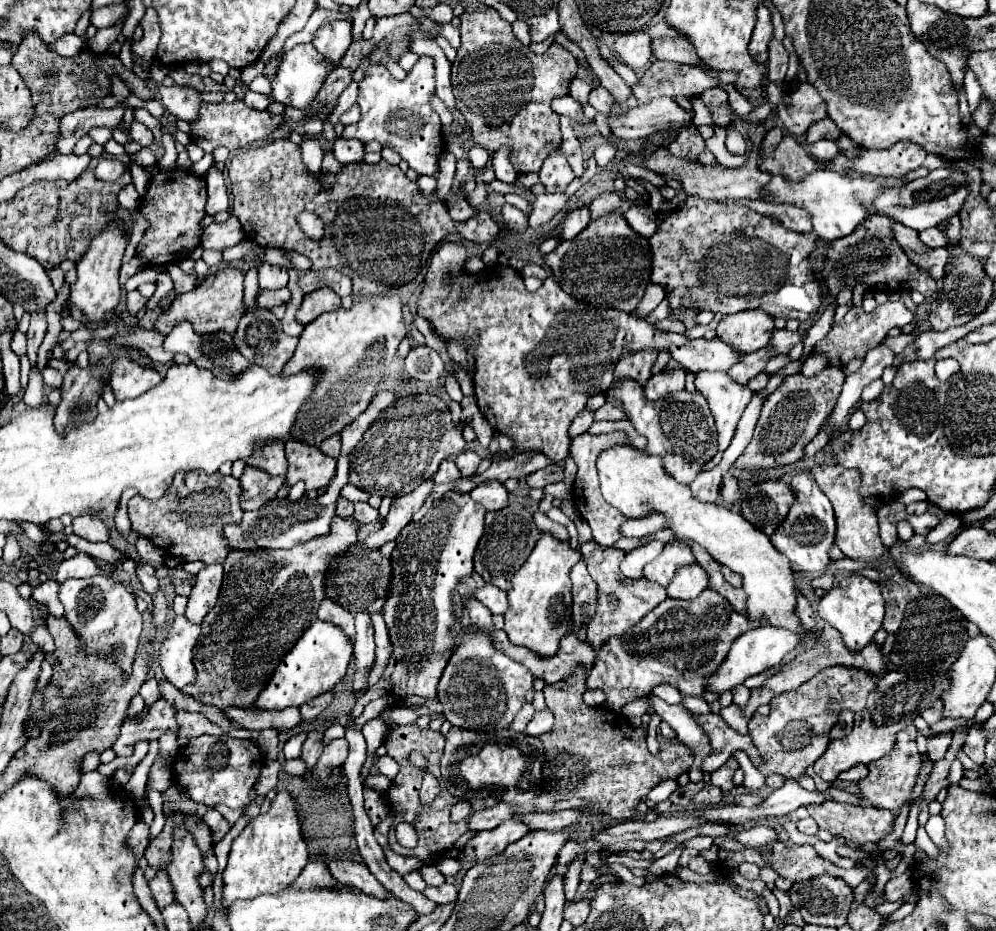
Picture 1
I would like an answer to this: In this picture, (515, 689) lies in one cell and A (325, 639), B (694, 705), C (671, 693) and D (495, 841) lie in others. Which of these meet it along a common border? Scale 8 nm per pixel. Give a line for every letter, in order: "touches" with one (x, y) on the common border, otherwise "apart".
A: apart
B: apart
C: apart
D: apart

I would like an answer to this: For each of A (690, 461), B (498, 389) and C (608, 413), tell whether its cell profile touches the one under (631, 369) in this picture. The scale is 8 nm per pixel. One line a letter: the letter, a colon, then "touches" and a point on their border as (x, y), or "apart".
A: touches (630, 378)
B: touches (630, 349)
C: apart

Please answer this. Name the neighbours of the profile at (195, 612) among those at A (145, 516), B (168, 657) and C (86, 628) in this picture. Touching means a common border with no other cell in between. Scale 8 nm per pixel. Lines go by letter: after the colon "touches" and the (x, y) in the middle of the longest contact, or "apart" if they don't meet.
A: touches (214, 562)
B: touches (191, 621)
C: apart

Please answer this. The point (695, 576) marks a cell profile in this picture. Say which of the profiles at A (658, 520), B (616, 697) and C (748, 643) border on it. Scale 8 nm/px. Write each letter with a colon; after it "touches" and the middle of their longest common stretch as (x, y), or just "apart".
A: apart
B: touches (688, 599)
C: apart

